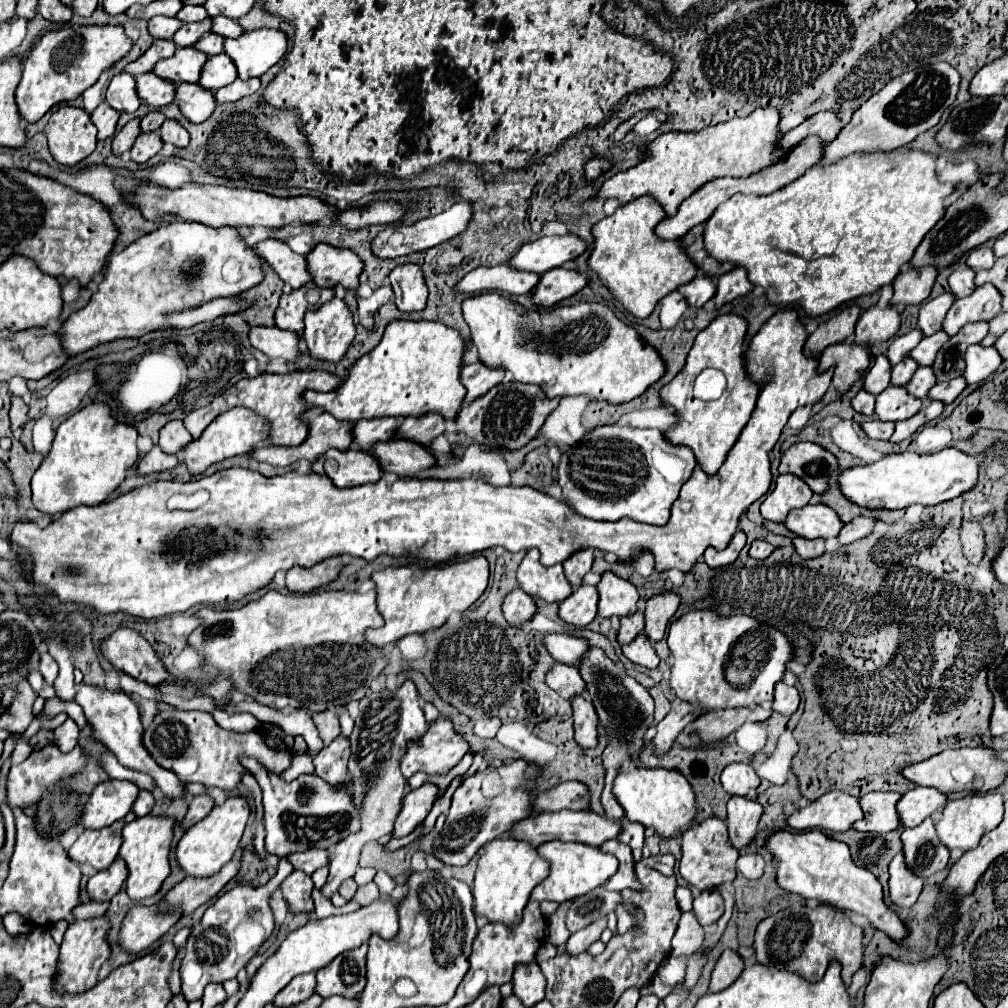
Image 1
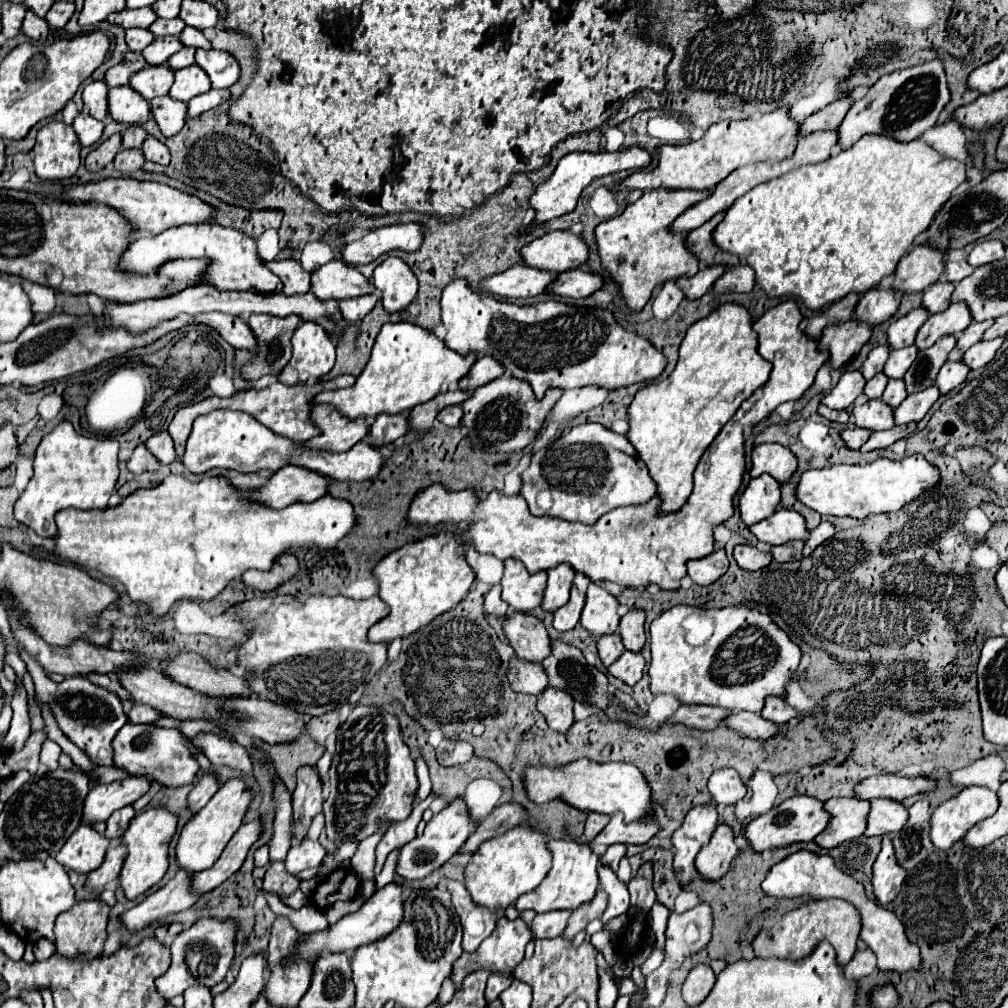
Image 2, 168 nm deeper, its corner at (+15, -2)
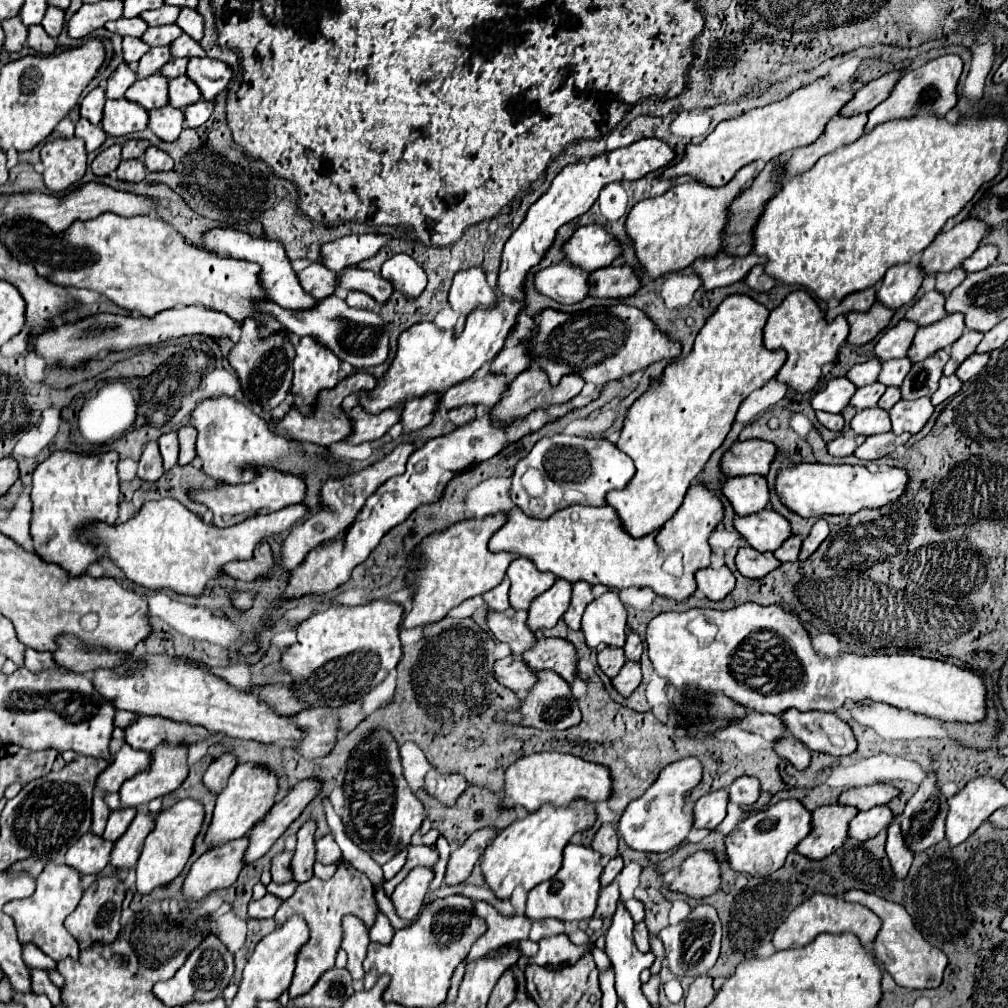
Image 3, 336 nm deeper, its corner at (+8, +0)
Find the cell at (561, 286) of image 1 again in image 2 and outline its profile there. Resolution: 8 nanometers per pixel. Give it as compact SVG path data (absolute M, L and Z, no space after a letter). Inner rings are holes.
M576 268L558 274L554 284L548 288L552 294L558 296L570 296L570 298L586 298L594 292L598 292L604 286L604 278L600 274Z

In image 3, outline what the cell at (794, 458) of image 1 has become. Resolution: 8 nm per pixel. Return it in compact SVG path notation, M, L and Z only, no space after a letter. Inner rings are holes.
M767 440L737 442L723 456L723 472L729 476L745 476L745 474L765 476L775 456L777 456L777 446Z

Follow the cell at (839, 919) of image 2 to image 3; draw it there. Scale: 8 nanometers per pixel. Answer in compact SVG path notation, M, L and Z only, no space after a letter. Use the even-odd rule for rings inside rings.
M815 894L809 900L805 900L803 904L799 904L799 908L795 908L787 916L787 920L783 920L783 924L773 934L773 946L775 946L775 950L801 948L801 946L807 946L811 940L815 940L821 932L831 932L831 934L851 932L851 934L855 934L859 938L859 942L865 948L869 948L873 944L879 928L881 928L881 920L871 910L867 910L865 906L845 902L841 896Z

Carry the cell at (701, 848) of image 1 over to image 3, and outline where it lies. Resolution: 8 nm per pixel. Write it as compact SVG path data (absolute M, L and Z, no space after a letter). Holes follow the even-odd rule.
M715 790L695 802L695 828L715 830L727 814L727 790Z

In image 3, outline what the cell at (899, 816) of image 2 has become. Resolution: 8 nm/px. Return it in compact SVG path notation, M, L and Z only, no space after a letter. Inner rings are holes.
M875 806L867 812L859 812L849 824L849 836L857 840L869 840L885 830L893 820L893 812L887 806Z

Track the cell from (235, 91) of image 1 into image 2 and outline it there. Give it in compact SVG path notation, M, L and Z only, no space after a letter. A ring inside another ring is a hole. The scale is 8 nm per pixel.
M208 90L206 94L200 94L200 96L196 96L196 98L192 98L188 102L188 116L190 118L200 116L200 114L220 106L226 100L230 100L230 92L228 90Z

